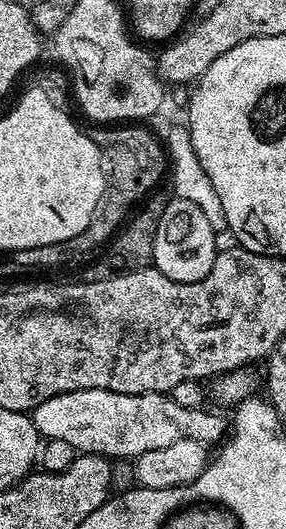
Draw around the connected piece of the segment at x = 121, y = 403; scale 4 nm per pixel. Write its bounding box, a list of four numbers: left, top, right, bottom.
[30,389,230,461]

